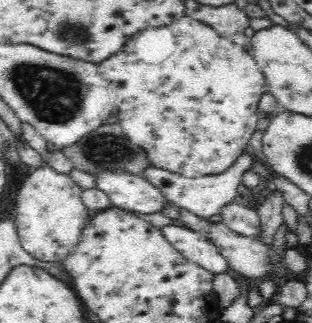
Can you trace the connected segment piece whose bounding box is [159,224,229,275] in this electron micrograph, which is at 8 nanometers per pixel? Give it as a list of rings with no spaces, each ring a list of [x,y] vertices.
[[[172,224],[160,226],[159,229],[164,238],[180,254],[183,254],[204,270],[214,275],[226,273],[226,270],[228,270],[229,266],[226,259],[222,257],[206,234],[196,231],[192,227],[182,227]]]

